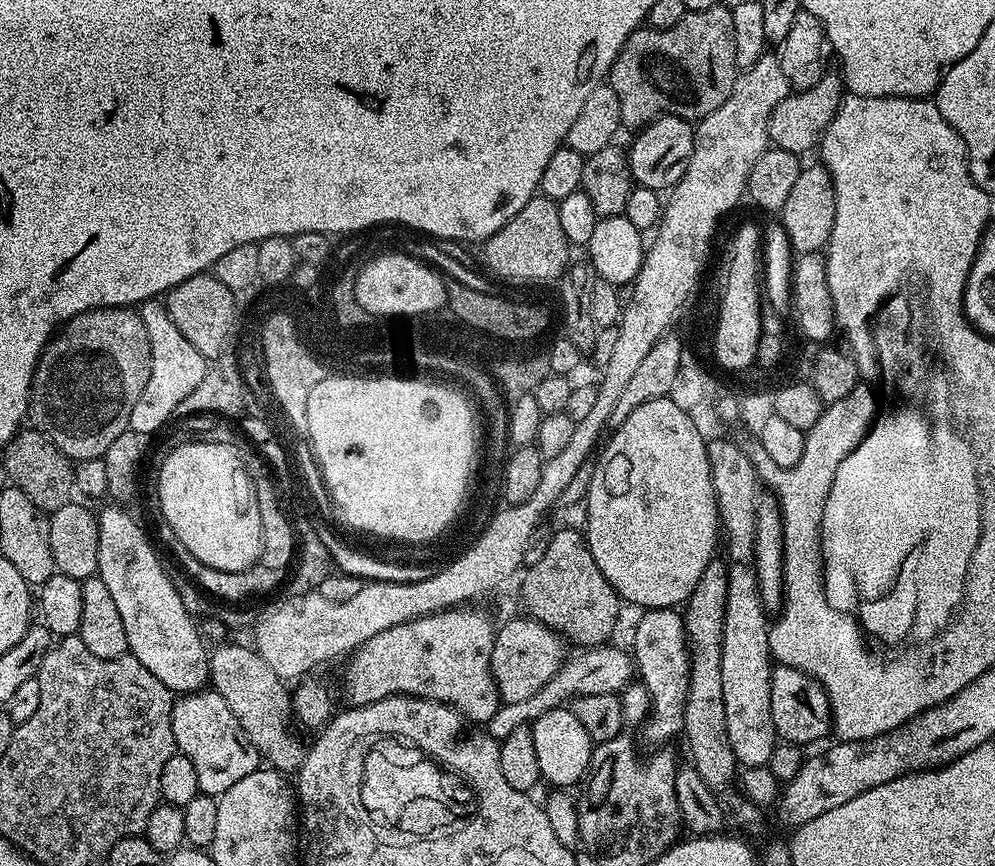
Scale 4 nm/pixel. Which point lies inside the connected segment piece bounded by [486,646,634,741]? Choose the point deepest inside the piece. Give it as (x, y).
(600, 669)

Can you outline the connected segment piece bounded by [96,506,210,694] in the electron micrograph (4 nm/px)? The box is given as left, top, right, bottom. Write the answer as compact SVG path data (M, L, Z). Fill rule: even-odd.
M124 506L99 509L98 522L98 575L110 589L118 614L122 614L122 626L126 626L128 652L162 686L174 694L201 691L209 683L209 649L198 624L192 621L178 589L164 573L148 536L132 521Z

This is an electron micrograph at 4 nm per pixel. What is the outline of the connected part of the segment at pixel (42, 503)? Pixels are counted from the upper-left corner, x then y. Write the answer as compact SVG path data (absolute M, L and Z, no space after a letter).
M28 426L16 433L8 447L3 449L2 462L6 466L9 481L34 502L40 511L51 514L70 503L74 496L74 464L61 454L58 446L48 437Z

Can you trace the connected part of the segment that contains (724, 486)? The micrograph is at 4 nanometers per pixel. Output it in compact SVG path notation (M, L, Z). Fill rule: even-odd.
M709 439L707 445L712 485L716 491L716 512L720 515L723 543L724 540L728 543L726 556L732 563L728 569L728 601L725 606L724 636L721 638L722 698L726 702L726 731L730 733L730 746L734 746L737 761L744 768L758 768L767 765L770 754L778 743L774 718L770 714L770 682L774 667L772 651L768 645L770 616L763 602L760 601L760 587L756 581L755 567L749 563L752 560L752 542L756 531L756 506L762 495L762 481L759 474L755 472L754 465L750 462L744 448L740 449L732 440L720 439Z

